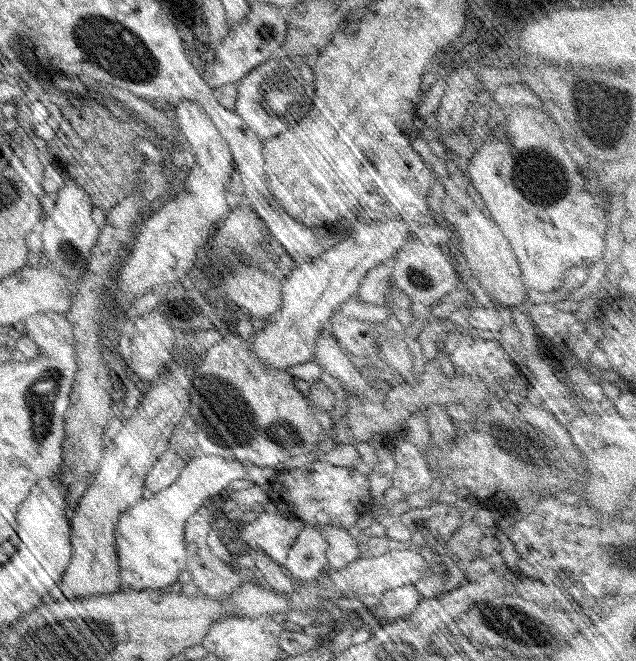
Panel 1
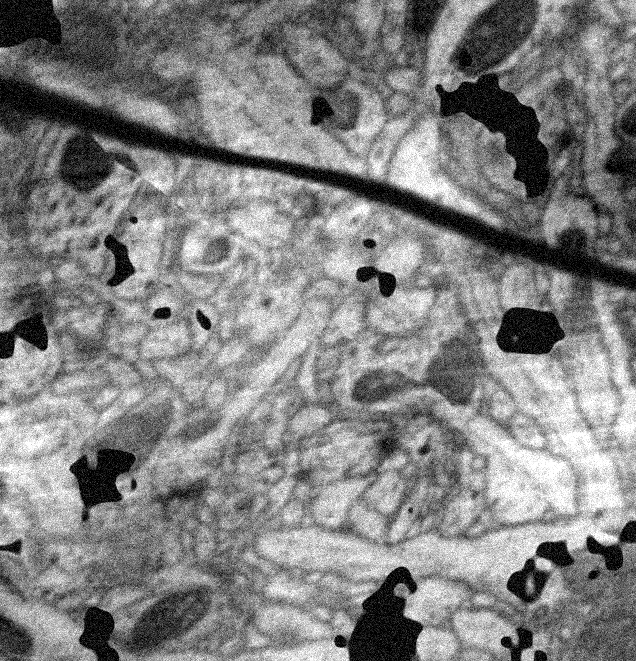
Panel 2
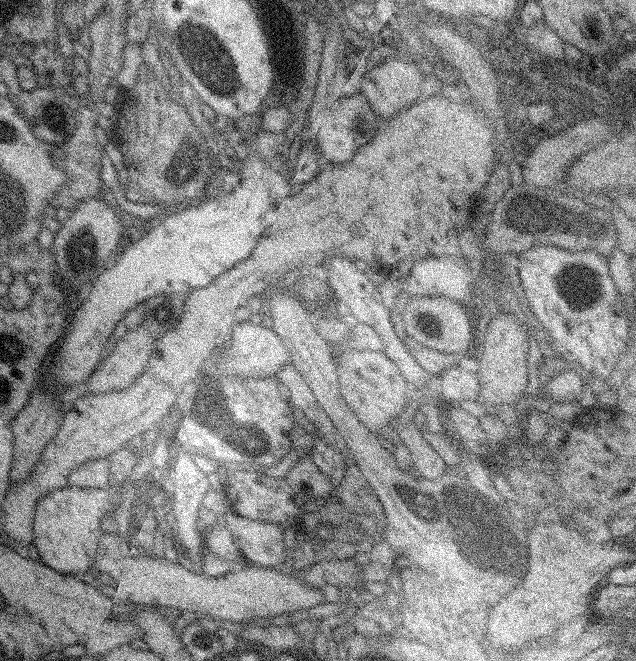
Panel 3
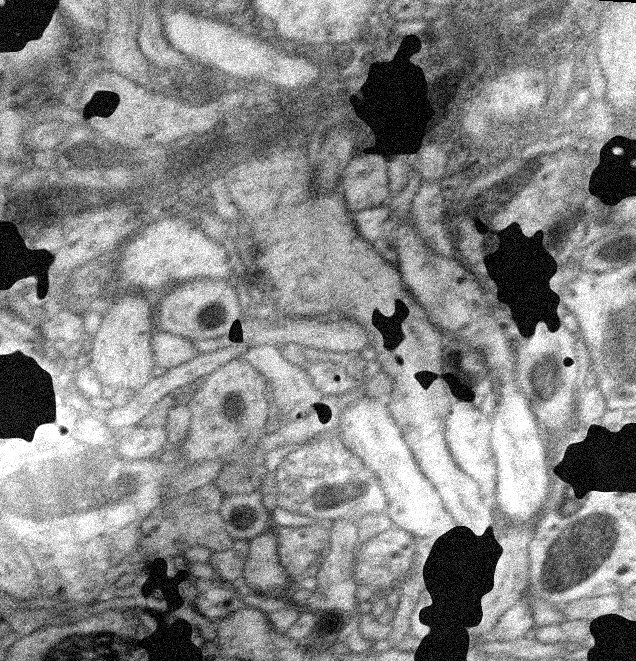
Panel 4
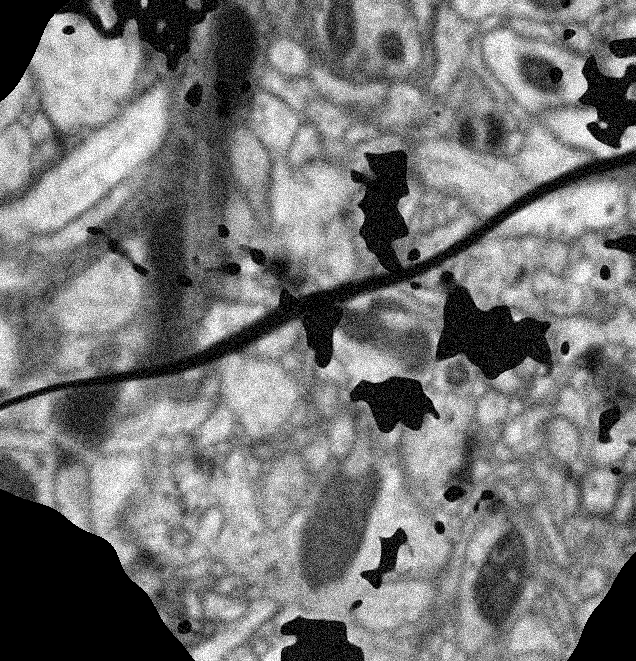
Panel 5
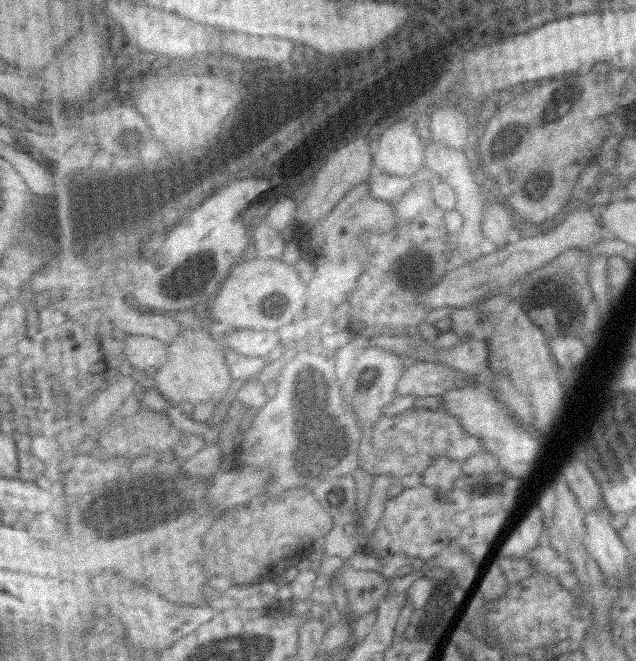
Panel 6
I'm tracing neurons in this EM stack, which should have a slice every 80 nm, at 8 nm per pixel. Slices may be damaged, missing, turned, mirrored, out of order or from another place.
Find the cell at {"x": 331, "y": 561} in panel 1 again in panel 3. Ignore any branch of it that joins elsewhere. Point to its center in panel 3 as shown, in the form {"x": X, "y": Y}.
{"x": 262, "y": 545}

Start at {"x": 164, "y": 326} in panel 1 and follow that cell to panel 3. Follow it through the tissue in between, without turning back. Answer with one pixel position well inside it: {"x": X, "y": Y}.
{"x": 128, "y": 358}

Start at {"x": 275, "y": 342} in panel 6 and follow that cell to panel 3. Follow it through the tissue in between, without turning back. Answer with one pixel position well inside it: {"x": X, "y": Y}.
{"x": 456, "y": 384}

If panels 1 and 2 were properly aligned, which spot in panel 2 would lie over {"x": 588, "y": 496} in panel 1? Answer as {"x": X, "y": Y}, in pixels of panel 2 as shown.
{"x": 76, "y": 500}

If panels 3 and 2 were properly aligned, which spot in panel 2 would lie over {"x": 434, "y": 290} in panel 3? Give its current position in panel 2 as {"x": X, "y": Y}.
{"x": 246, "y": 230}

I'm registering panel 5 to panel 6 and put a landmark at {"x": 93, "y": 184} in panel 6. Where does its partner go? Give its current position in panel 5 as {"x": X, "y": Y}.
{"x": 65, "y": 401}

